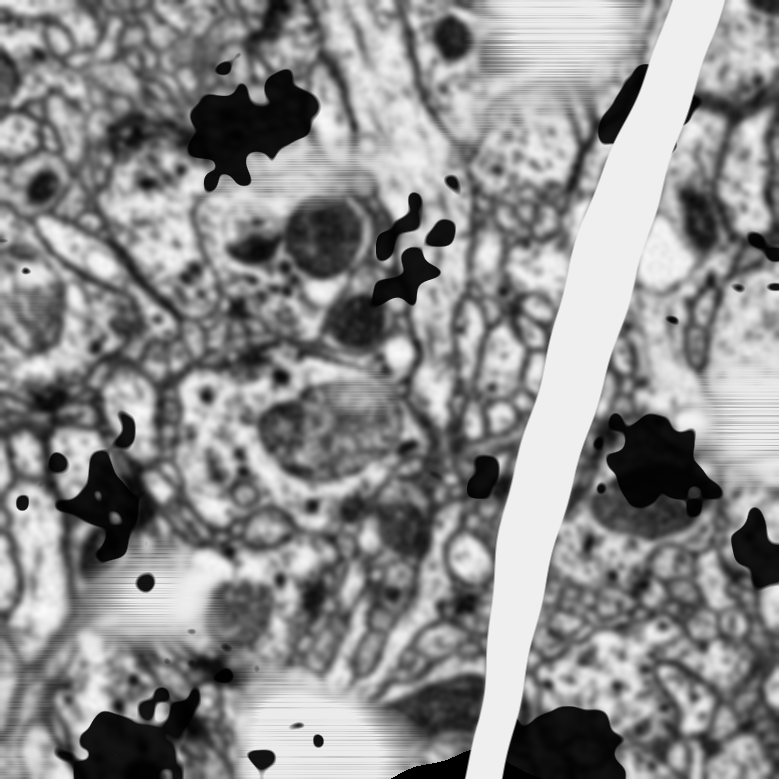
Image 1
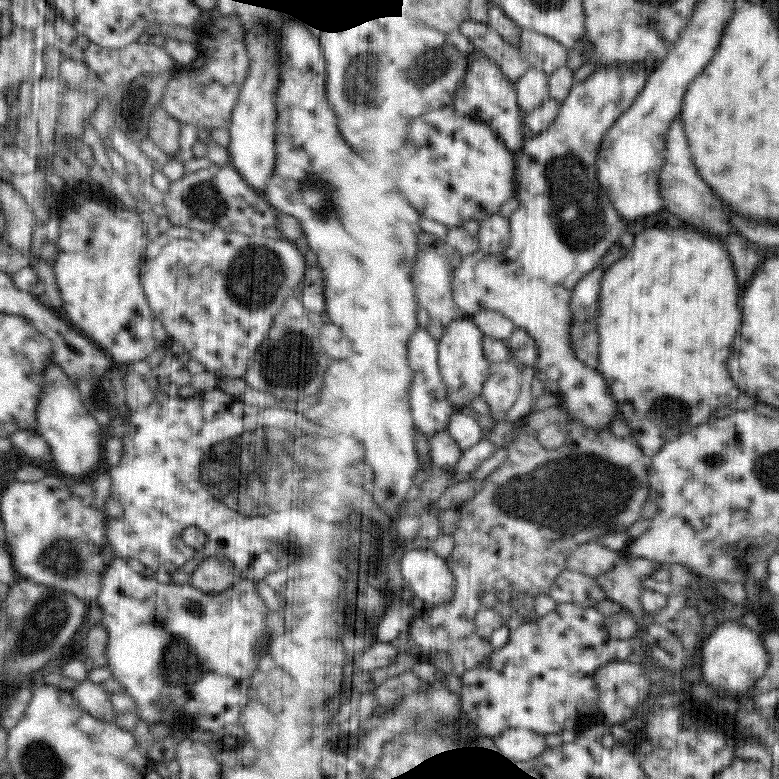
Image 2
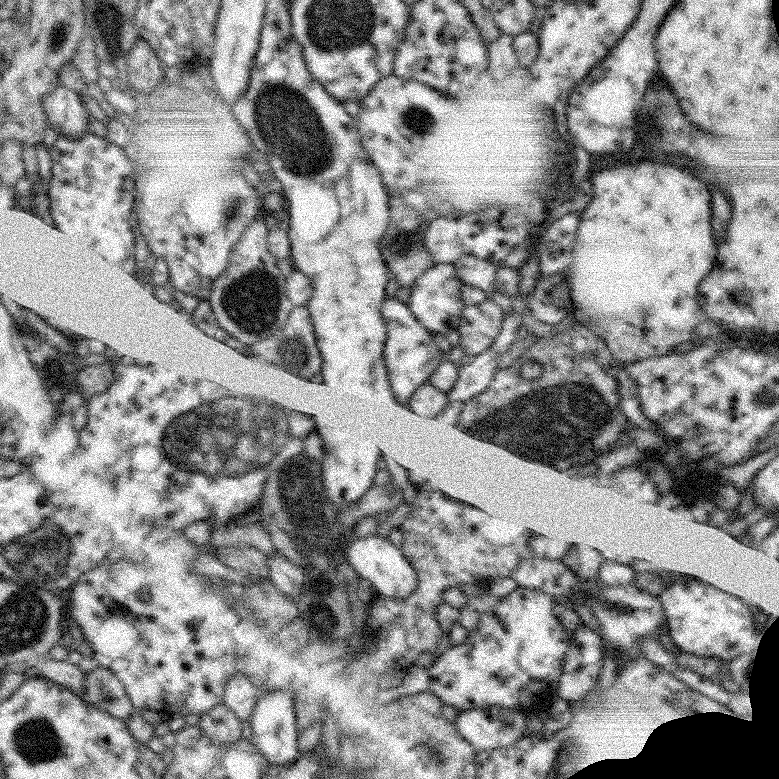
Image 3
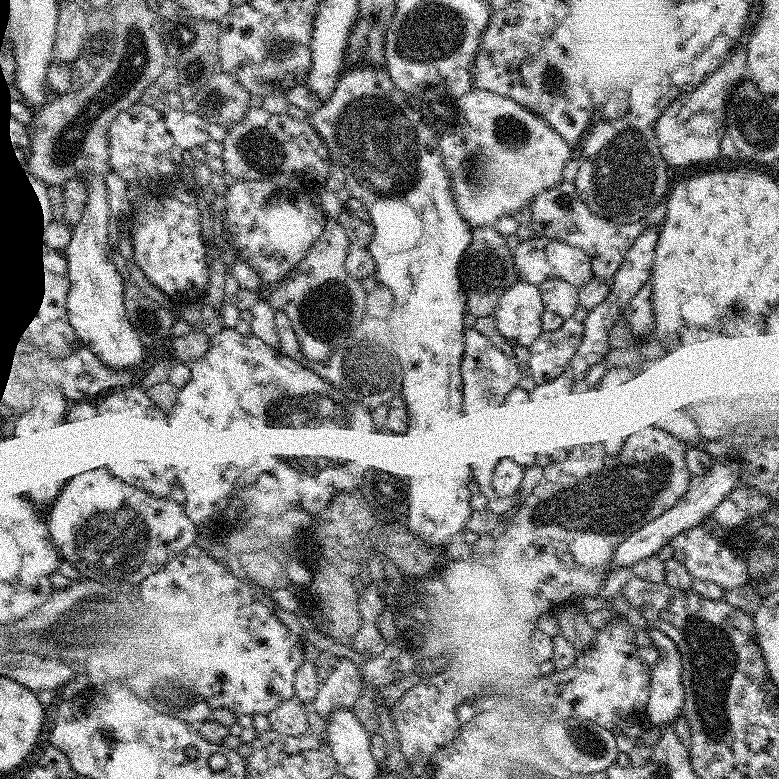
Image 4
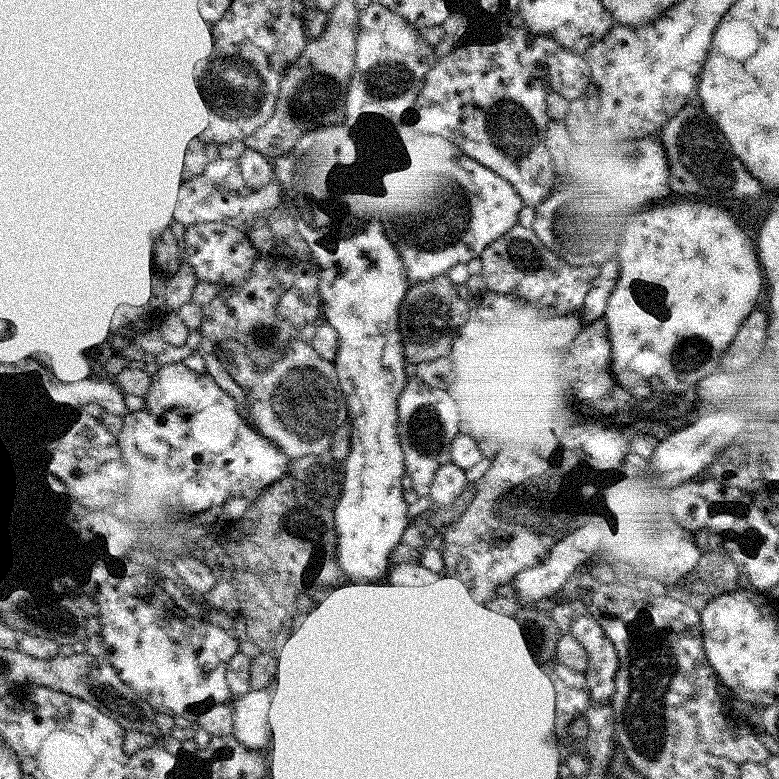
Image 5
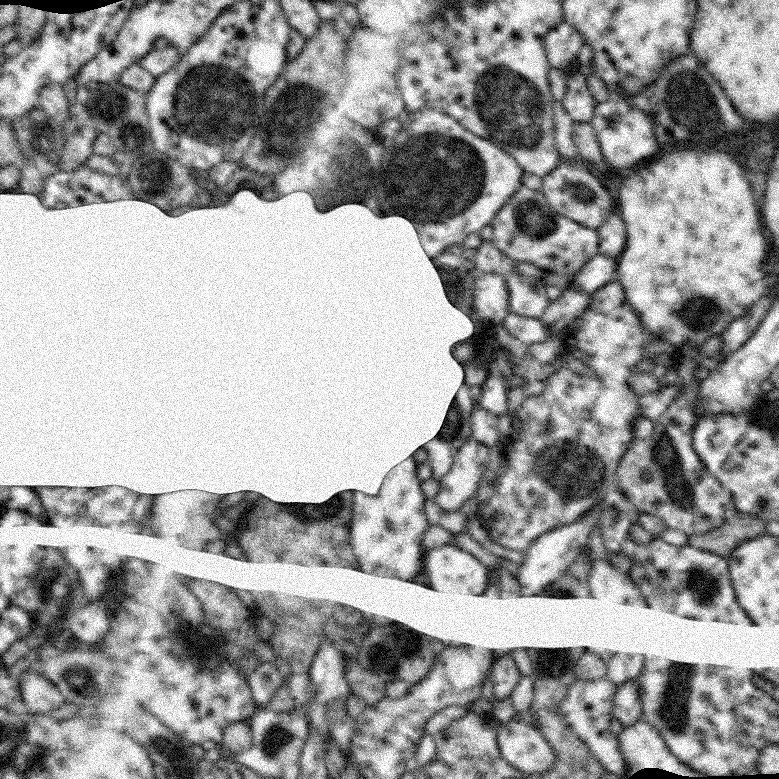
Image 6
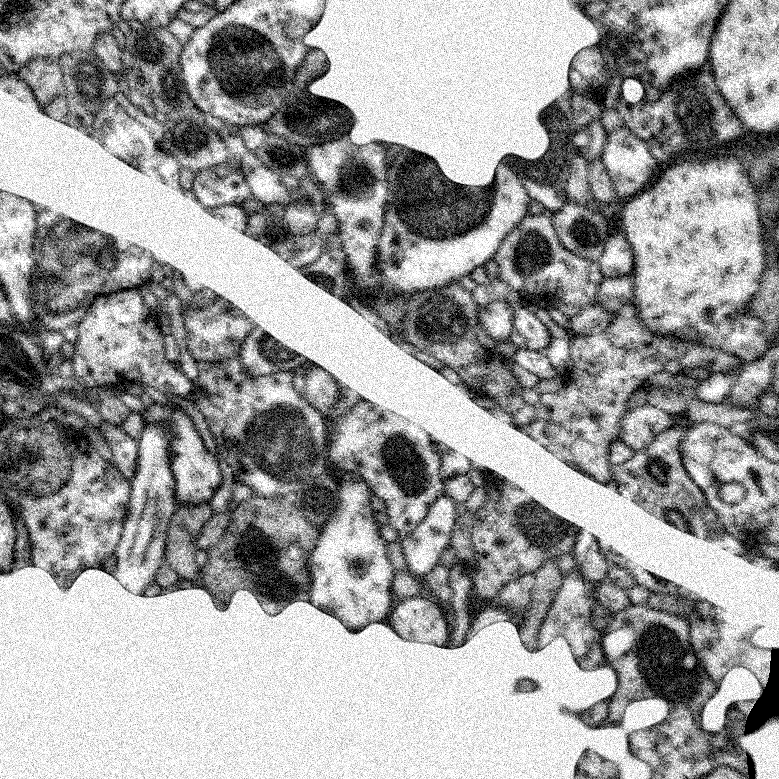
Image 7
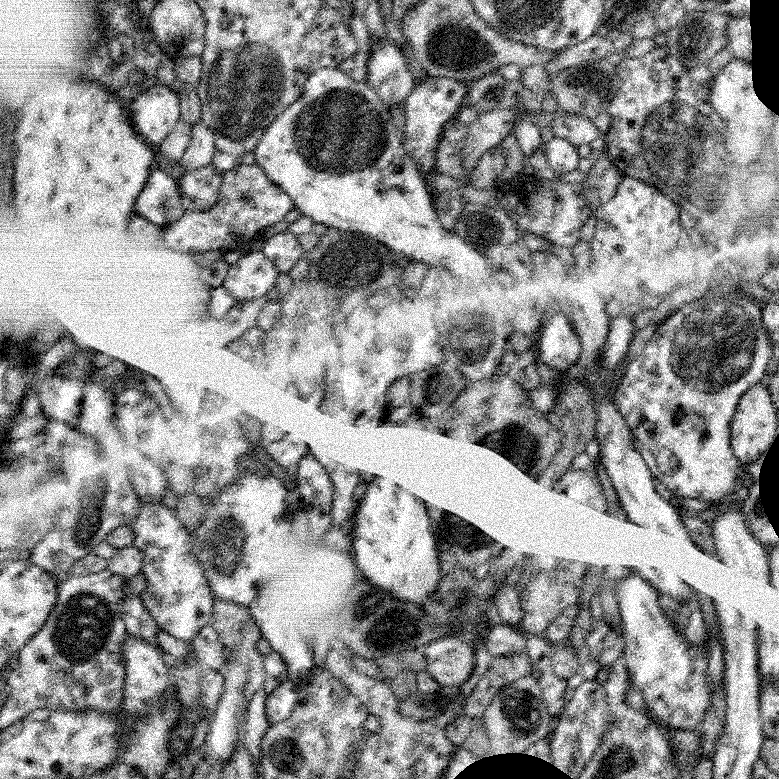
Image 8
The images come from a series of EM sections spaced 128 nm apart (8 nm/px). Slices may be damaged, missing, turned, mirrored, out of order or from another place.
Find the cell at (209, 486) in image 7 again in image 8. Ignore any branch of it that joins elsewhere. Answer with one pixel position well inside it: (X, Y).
(558, 346)

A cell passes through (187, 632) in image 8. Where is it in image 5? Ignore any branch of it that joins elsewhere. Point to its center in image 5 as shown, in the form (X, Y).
(603, 659)

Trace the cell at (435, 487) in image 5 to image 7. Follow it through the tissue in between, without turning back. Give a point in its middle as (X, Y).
(421, 549)

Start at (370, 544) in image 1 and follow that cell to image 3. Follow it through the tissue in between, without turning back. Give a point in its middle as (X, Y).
(287, 578)

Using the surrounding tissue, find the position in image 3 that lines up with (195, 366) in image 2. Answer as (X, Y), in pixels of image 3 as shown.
(177, 294)

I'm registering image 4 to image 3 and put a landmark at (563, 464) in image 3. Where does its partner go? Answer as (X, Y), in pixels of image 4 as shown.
(638, 541)

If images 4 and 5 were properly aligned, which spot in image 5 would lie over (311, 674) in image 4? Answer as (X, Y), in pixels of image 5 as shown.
(249, 679)

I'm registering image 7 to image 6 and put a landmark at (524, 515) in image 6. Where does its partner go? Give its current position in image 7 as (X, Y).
(489, 567)

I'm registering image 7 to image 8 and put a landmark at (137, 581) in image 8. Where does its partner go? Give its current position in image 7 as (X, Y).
(613, 622)

